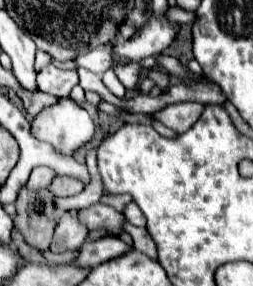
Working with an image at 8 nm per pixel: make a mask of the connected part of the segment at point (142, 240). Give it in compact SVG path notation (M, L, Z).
M125 223L125 229L127 229L127 233L133 237L133 243L135 243L135 247L137 247L139 251L145 251L145 253L149 253L153 259L157 259L155 243L151 241L151 237L149 237L149 233L147 233L145 229L135 227L135 225L131 225L131 223Z

